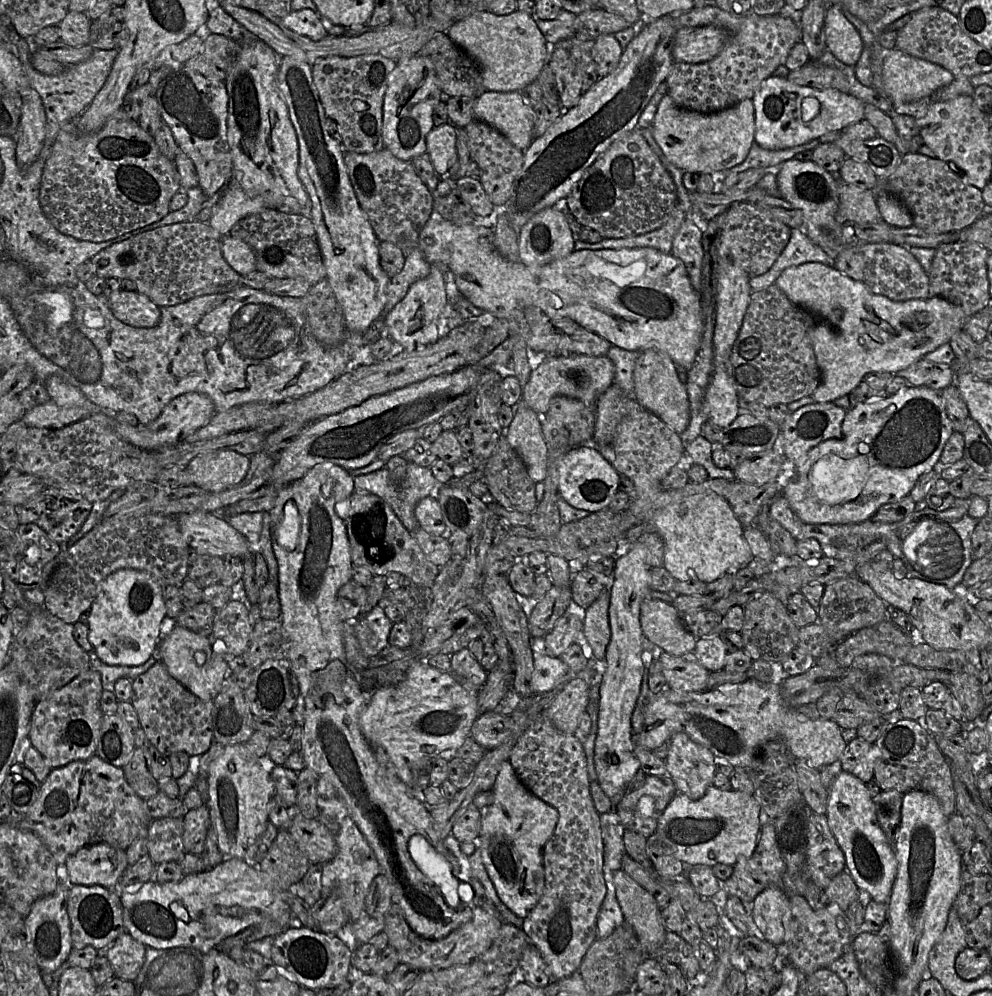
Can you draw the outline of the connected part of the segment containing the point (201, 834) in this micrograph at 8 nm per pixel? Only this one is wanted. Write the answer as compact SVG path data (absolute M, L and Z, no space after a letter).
M207 804L186 811L183 816L183 845L185 852L200 855L204 849L206 836L211 824Z

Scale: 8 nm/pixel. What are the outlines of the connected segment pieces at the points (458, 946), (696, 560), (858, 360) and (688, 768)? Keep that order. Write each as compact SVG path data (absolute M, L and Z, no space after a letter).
M393 903L385 915L383 931L388 936L389 945L397 950L401 964L408 964L421 972L470 964L489 949L504 923L501 917L490 914L479 906L471 907L473 916L469 922L444 938L425 939L413 931L401 907Z
M696 494L671 503L624 534L626 545L646 532L658 533L664 541L663 567L681 581L710 583L726 573L745 567L754 558L744 537L744 527L728 500L717 494Z
M807 262L786 268L774 283L796 305L826 319L834 310L843 310L843 318L838 327L833 328L826 322L818 322L810 331L810 340L817 364L821 371L821 383L811 395L815 402L833 402L842 396L848 396L870 372L889 372L895 374L939 346L949 343L952 336L963 330L971 318L962 308L946 299L931 295L926 299L913 299L895 302L884 296L874 294L862 282L851 279L835 266L820 262Z
M684 732L674 734L669 743L665 763L678 793L685 794L693 800L702 798L713 785L716 774L715 755L691 740Z

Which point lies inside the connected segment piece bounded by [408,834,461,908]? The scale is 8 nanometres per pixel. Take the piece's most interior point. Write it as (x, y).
(433, 864)

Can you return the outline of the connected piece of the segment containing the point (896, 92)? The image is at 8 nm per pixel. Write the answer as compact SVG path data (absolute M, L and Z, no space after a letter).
M897 48L887 50L882 74L885 94L894 103L927 97L954 80L953 74L942 66Z

